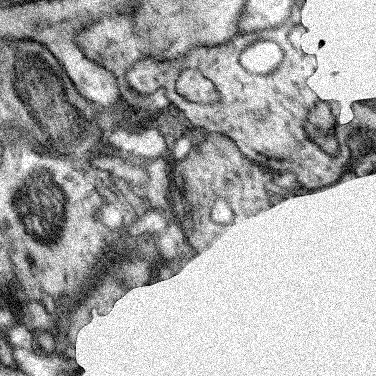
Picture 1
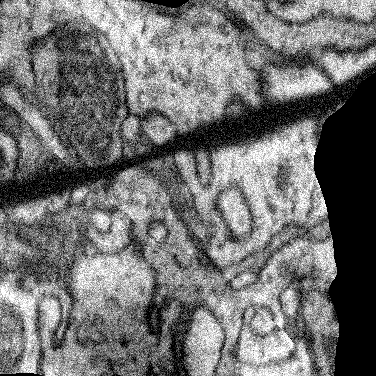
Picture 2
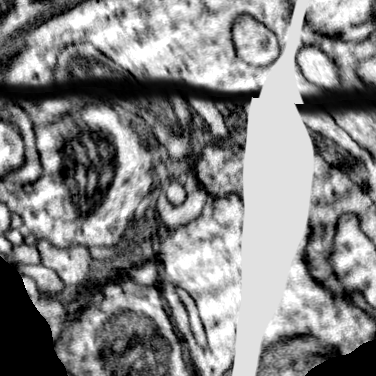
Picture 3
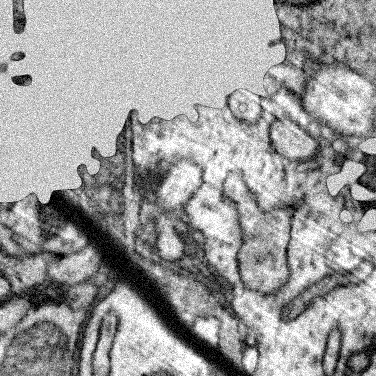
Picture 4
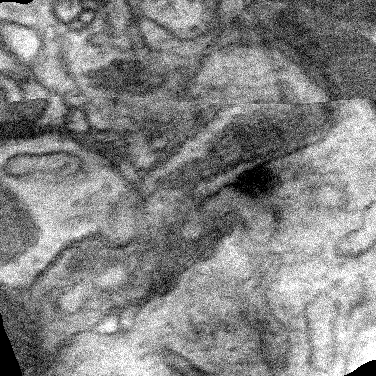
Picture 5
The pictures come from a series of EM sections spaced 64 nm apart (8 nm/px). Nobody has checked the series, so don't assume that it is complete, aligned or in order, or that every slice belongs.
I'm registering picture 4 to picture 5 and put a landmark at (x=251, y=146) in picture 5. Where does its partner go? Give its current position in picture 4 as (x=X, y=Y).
(x=111, y=174)

